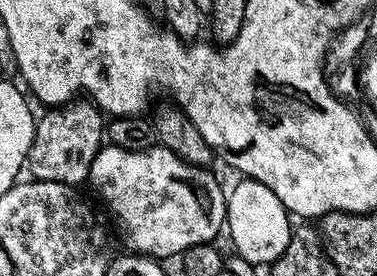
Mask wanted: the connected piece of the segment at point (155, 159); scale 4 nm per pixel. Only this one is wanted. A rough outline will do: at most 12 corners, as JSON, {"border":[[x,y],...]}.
{"border":[[162,145],[101,147],[91,185],[129,251],[213,243],[224,186]]}

